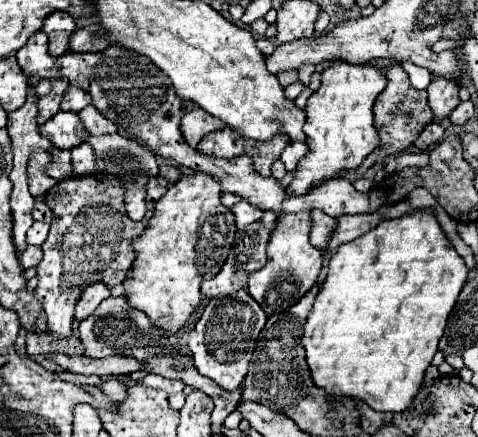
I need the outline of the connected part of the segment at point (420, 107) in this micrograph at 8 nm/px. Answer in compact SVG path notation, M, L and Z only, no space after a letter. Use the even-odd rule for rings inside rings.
M391 65L383 69L385 77L387 77L387 87L379 93L377 101L375 101L375 127L379 131L381 143L379 147L361 163L361 167L355 173L345 173L345 177L349 181L355 181L359 177L363 177L363 173L375 165L377 161L387 159L391 153L401 153L405 151L409 145L413 145L413 141L419 137L419 133L425 129L427 123L433 121L433 113L427 105L427 91L417 91L411 83L407 73L403 71L401 65Z

